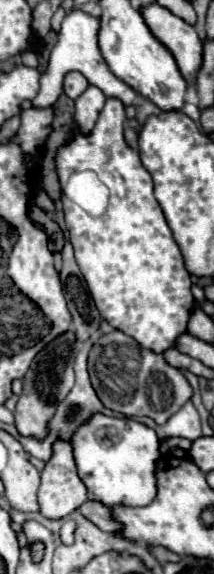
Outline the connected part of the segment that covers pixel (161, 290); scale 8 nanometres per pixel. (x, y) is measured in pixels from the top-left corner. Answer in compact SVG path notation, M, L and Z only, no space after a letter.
M106 99L106 105L88 137L74 127L72 139L56 151L56 173L62 190L64 221L76 263L88 283L88 291L100 317L114 329L134 337L140 345L144 345L144 349L164 353L174 347L182 333L186 333L190 311L194 309L194 297L190 291L192 281L164 219L162 207L154 197L152 177L140 163L138 153L124 139L124 119L124 105L116 99Z

